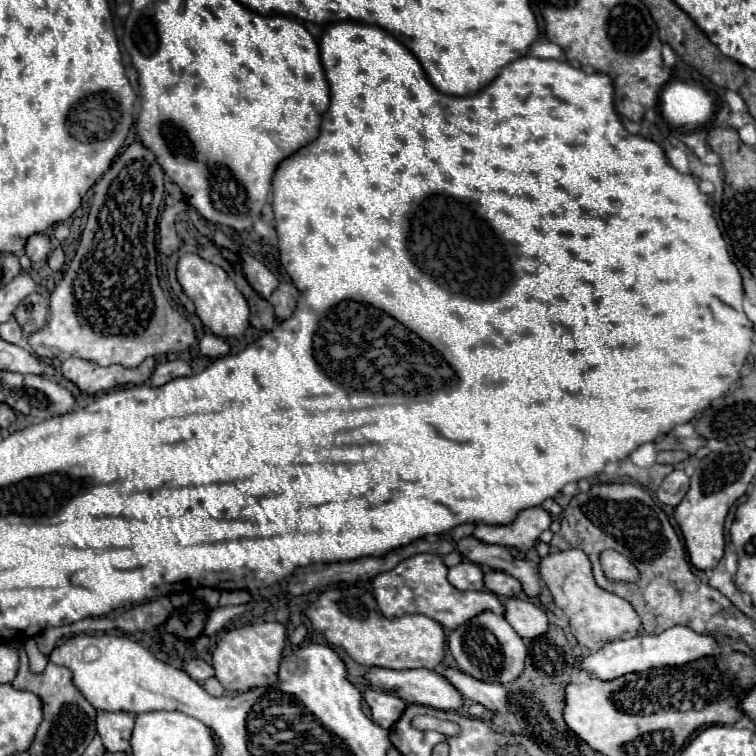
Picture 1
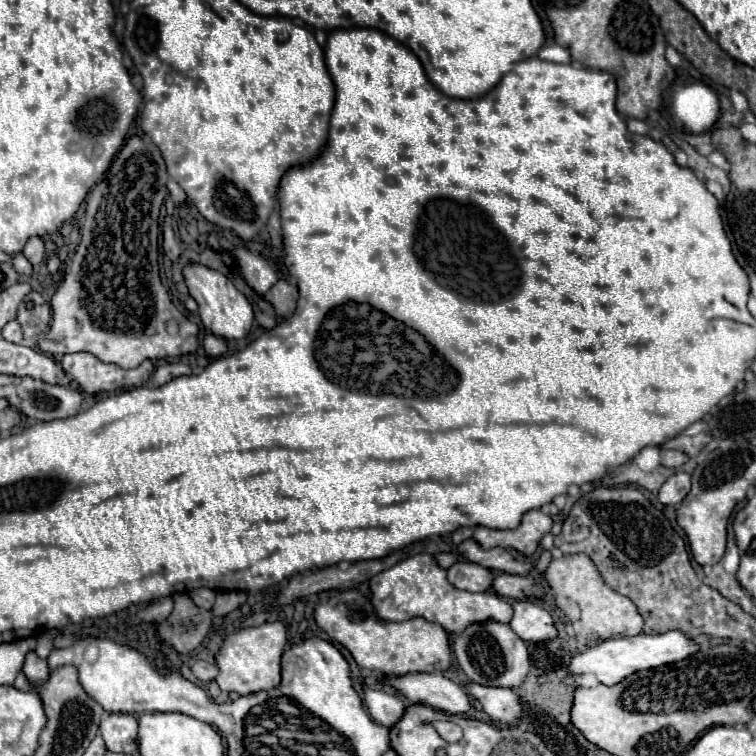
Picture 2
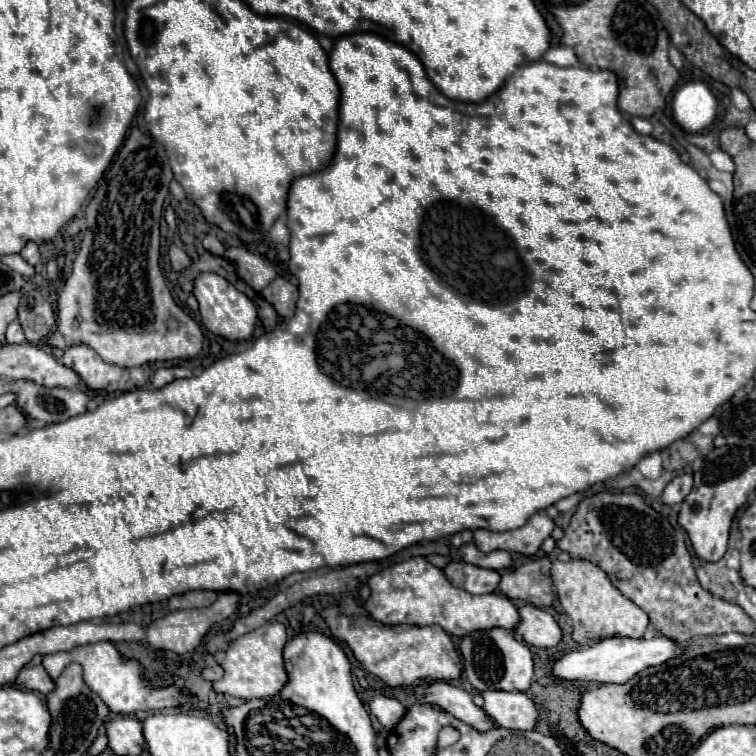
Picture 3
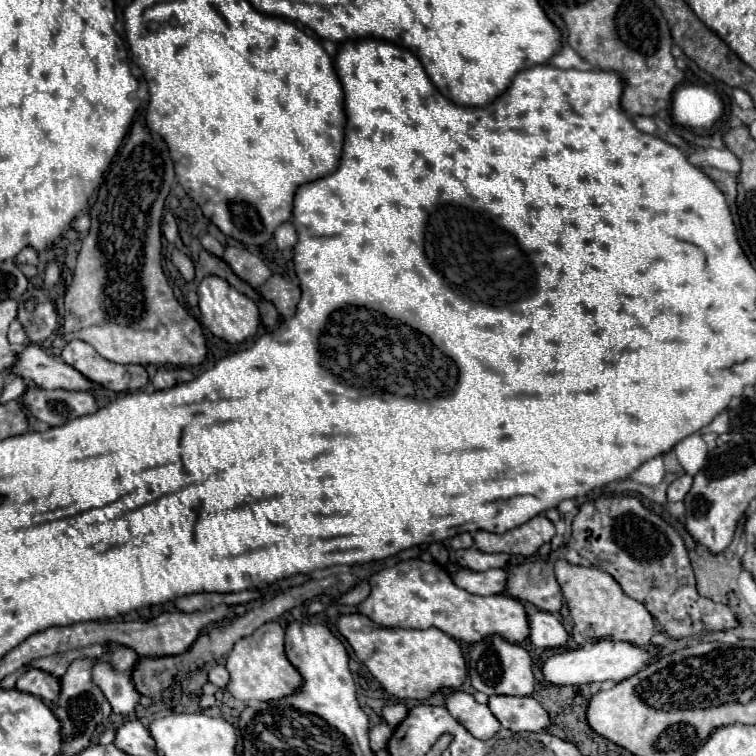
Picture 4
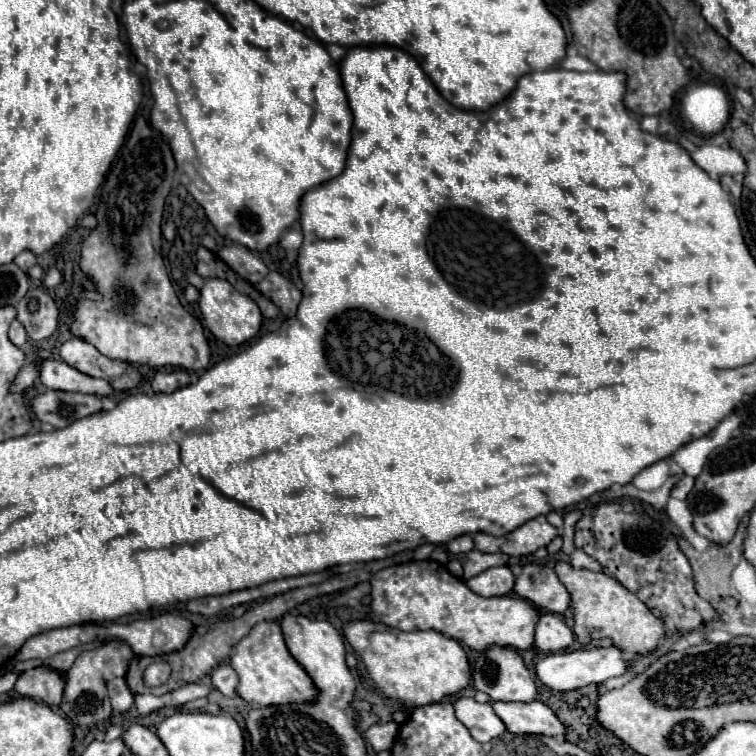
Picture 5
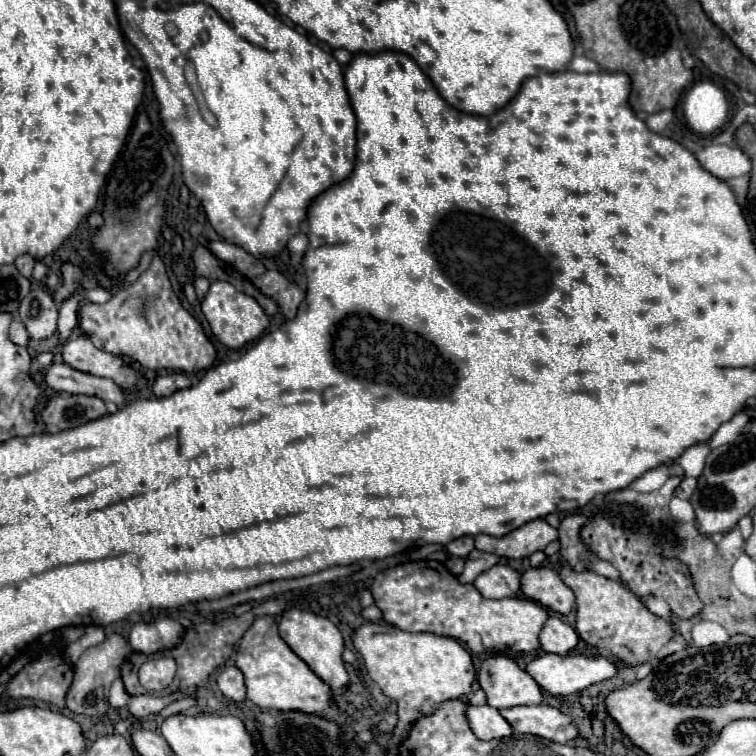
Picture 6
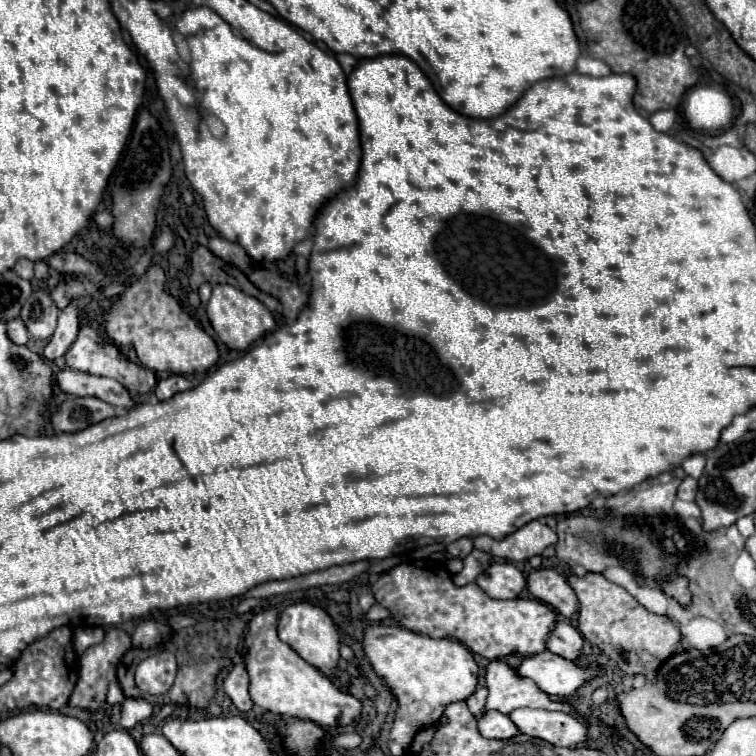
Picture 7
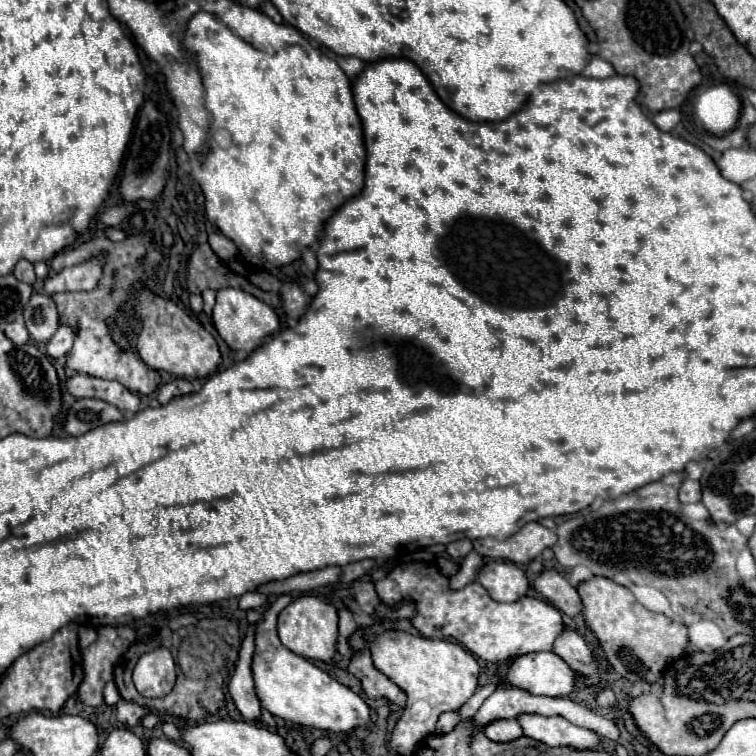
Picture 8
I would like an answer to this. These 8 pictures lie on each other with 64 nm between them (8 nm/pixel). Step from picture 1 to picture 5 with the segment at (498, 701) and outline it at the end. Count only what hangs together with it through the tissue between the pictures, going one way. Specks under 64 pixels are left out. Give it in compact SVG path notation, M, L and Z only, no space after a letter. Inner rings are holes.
M540 700L534 702L492 702L494 712L504 722L506 730L516 734L564 736L562 722Z

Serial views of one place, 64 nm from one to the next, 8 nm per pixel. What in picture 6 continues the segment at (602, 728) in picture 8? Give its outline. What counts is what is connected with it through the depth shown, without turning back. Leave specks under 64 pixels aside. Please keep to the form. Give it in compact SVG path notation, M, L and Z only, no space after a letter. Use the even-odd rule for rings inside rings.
M492 654L488 660L482 660L476 678L488 696L488 704L494 708L542 702L542 692L536 680L504 654Z

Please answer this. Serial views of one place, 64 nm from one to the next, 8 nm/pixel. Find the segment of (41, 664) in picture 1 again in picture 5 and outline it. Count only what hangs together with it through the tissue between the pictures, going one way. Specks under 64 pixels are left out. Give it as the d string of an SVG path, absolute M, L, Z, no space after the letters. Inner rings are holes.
M34 668L20 674L14 692L40 700L48 706L58 706L64 692L64 674L50 668Z

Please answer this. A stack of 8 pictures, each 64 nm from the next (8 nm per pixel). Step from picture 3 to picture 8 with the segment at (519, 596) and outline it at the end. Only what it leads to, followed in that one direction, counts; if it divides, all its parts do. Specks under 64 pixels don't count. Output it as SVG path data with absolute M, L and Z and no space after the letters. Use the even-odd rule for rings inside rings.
M542 570L534 580L534 590L566 616L576 616L582 612L582 600L576 588L556 570Z

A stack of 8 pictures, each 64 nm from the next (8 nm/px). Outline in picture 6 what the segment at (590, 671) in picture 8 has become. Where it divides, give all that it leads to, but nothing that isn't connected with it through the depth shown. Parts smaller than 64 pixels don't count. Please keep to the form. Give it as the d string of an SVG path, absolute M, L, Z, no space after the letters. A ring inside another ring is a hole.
M550 616L540 630L540 648L544 652L568 654L578 644L578 634L558 616Z

